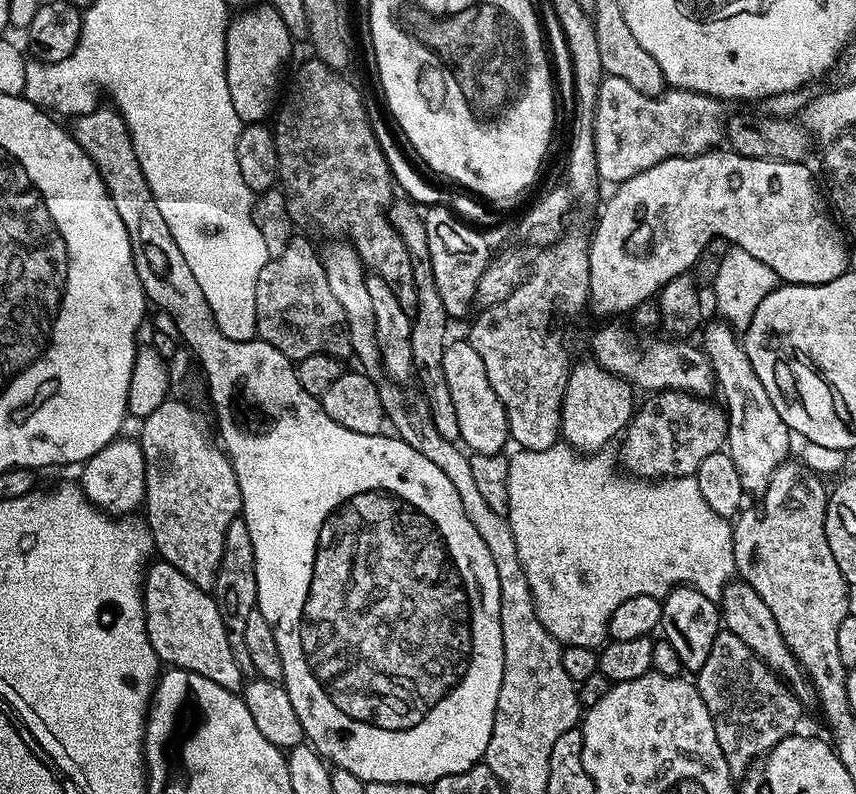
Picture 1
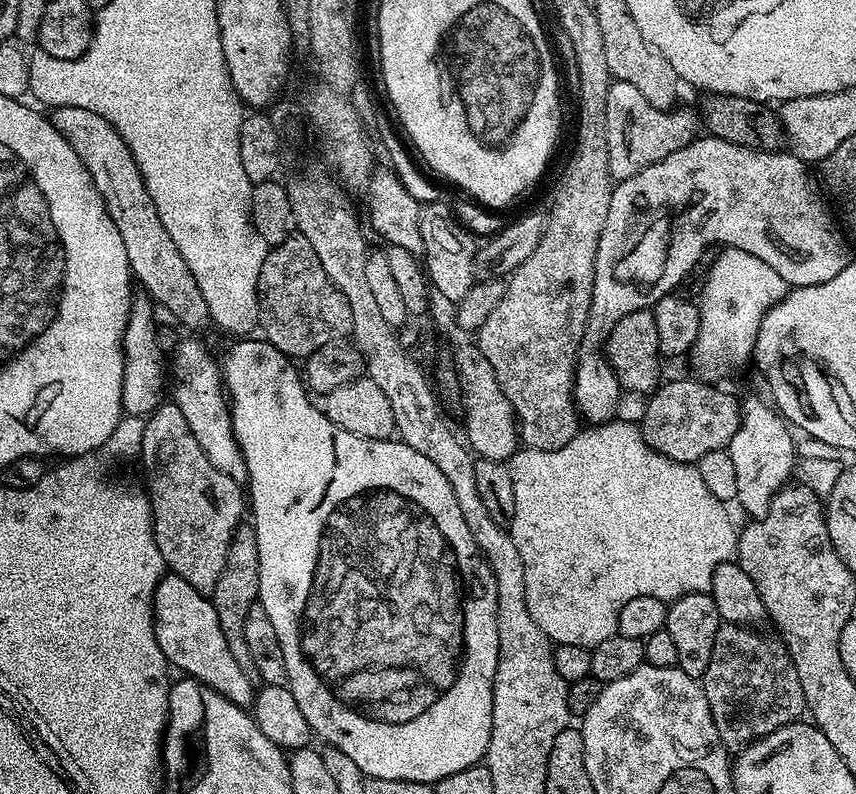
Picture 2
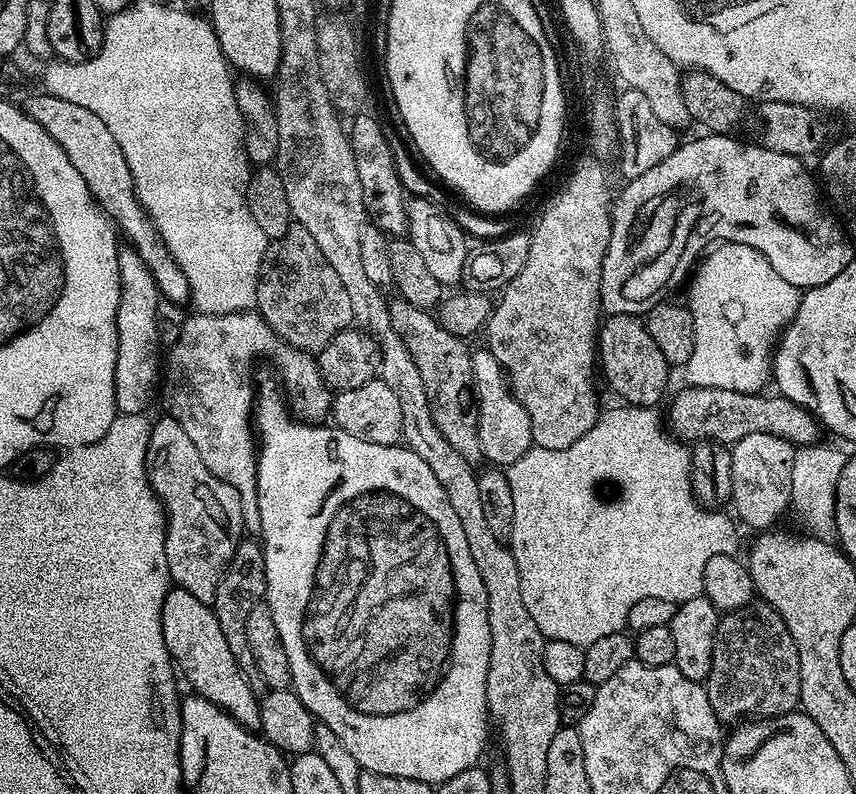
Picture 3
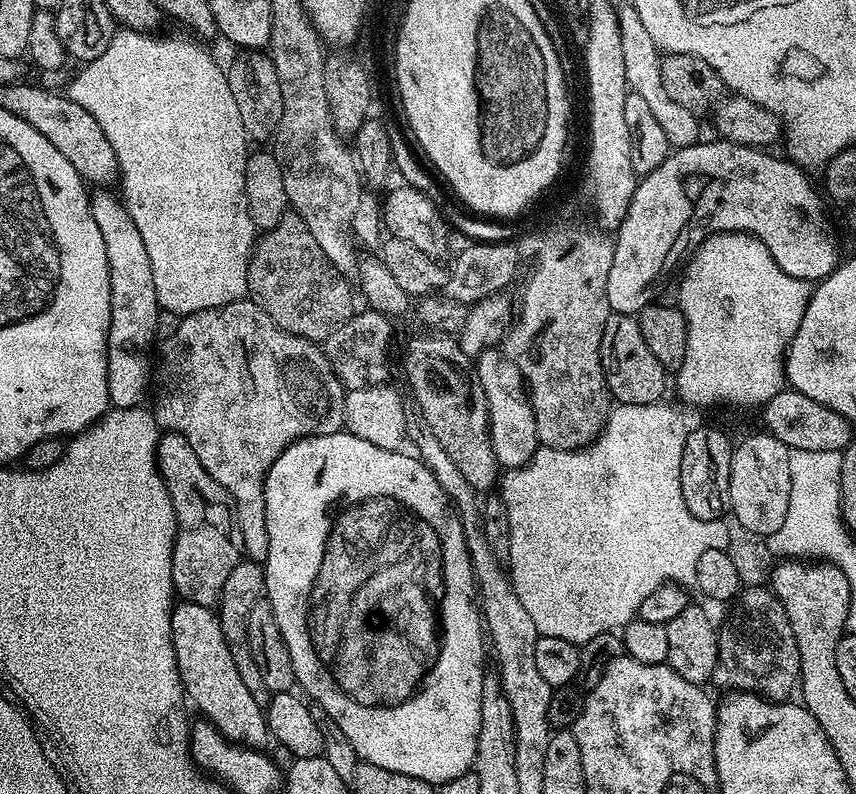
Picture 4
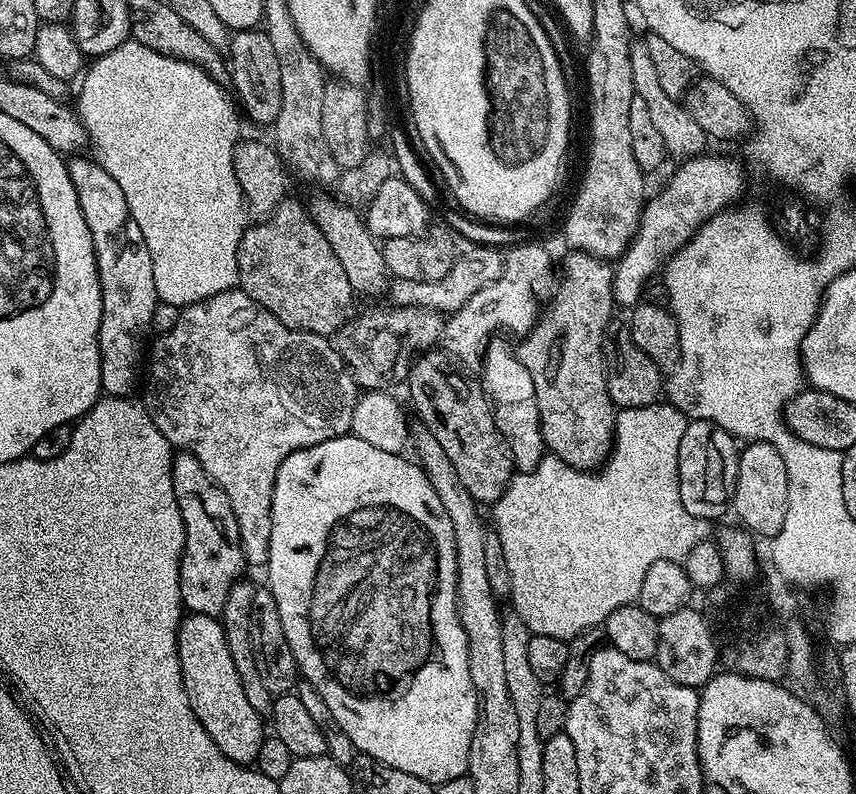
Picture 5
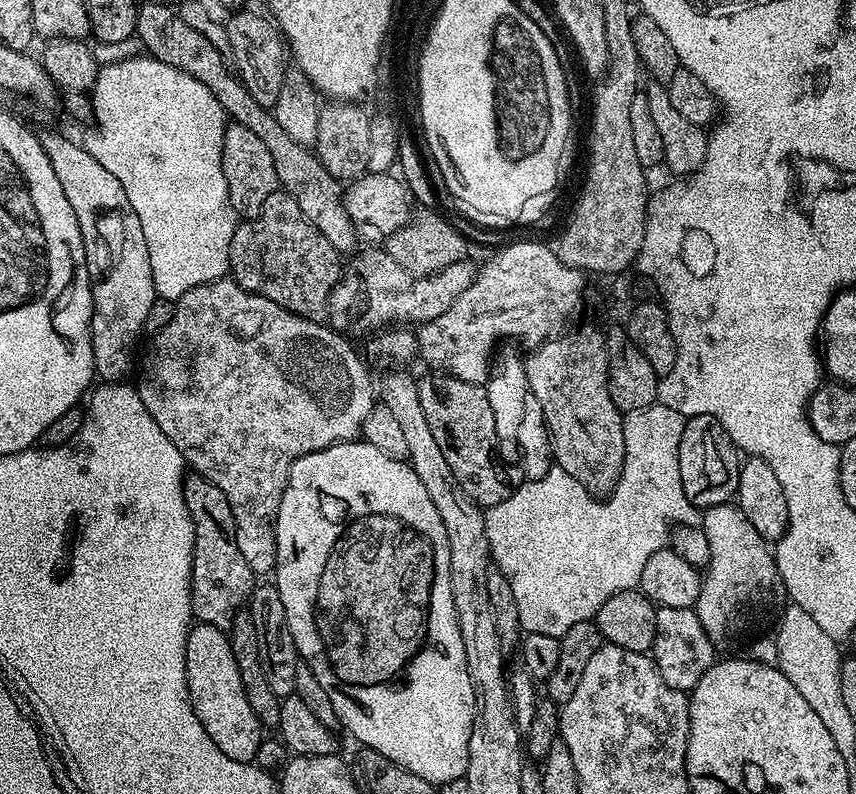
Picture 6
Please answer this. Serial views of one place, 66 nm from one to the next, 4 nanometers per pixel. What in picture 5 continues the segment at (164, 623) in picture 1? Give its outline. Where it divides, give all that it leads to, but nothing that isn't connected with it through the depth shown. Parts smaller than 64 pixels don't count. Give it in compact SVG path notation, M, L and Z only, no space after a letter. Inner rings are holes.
M201 612L185 615L180 621L176 641L186 694L206 734L210 734L214 746L218 746L226 758L236 764L255 765L255 760L264 748L266 720L258 714L258 710L254 710L254 706L250 706L250 701L242 691L242 678L238 678L221 621Z

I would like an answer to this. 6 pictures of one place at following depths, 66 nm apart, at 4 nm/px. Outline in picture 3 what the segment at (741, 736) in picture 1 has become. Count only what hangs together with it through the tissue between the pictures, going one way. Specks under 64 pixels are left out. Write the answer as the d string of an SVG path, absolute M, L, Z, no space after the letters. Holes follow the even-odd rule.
M753 602L721 615L706 687L710 706L724 726L735 726L749 718L781 716L800 708L798 646L794 646L778 610Z

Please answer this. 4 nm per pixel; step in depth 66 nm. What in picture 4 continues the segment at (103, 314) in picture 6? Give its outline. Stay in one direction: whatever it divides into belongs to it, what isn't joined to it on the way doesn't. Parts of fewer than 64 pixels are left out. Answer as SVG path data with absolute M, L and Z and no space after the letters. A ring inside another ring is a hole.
M96 190L91 193L94 222L102 230L102 240L106 242L106 258L110 266L110 330L108 331L108 402L112 408L138 408L145 403L144 395L149 395L150 381L154 376L154 345L157 343L155 326L158 323L160 303L154 290L154 270L146 254L146 242L138 234L132 216L121 197L112 190Z

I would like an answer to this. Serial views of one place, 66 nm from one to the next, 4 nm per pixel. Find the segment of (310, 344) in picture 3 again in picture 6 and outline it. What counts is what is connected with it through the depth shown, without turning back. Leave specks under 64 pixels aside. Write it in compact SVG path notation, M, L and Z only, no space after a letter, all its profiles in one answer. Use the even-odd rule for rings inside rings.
M277 190L262 202L262 210L253 220L237 223L230 242L231 279L247 292L270 298L296 316L319 321L328 311L328 299L340 281L341 253L307 220L290 194Z

